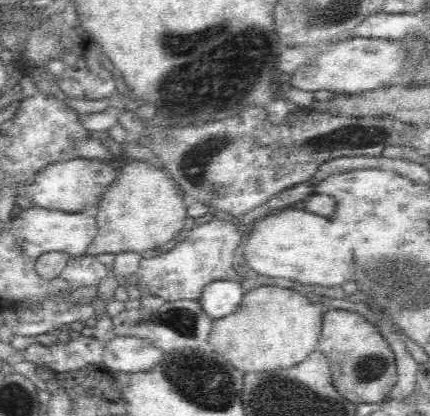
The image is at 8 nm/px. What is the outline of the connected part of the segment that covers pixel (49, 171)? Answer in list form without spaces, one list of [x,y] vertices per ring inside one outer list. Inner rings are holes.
[[[76,155],[66,161],[58,161],[38,173],[34,180],[26,185],[25,197],[32,205],[44,209],[58,209],[68,213],[80,213],[86,205],[96,205],[110,183],[117,179],[118,171],[112,169],[110,160],[86,159]]]

